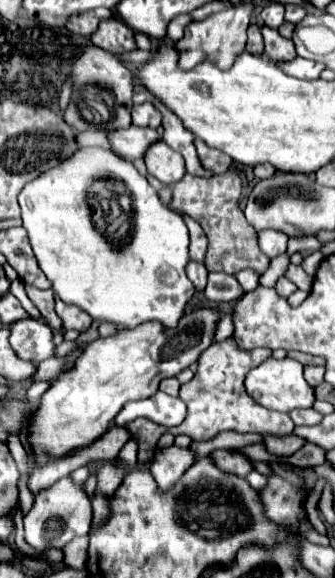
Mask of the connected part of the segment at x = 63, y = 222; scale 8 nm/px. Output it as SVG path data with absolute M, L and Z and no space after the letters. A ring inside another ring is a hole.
M79 149L71 159L45 171L19 193L23 227L29 233L33 253L41 271L53 283L55 295L67 305L75 305L93 319L115 323L119 327L137 327L145 321L161 321L165 327L177 327L185 305L195 287L185 275L189 261L189 233L183 219L163 207L157 191L139 175L133 163L103 149ZM111 177L123 181L131 193L135 221L131 241L123 247L111 245L87 221L89 205L83 187Z

